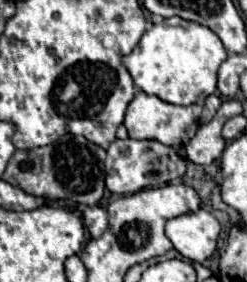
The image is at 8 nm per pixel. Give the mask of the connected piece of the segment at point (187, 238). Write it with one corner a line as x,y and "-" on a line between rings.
201,208
193,214
183,214
167,222
167,238
185,258
203,264
217,248
221,226
217,218

